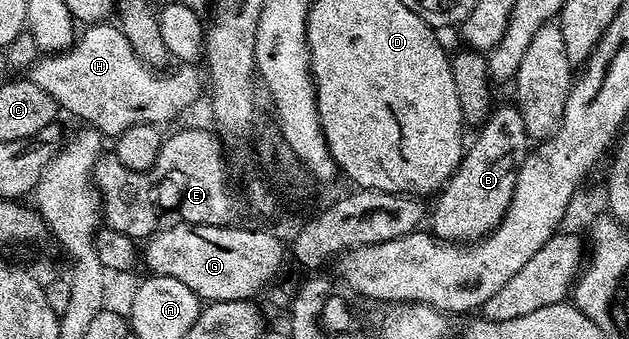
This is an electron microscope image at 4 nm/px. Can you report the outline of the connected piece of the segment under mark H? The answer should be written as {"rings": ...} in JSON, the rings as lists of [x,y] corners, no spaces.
{"rings":[[[113,22],[91,24],[84,31],[65,51],[42,55],[27,72],[28,80],[35,82],[39,90],[47,90],[54,102],[64,111],[66,108],[71,115],[78,116],[82,125],[96,128],[106,137],[116,138],[136,124],[166,126],[165,124],[171,123],[180,112],[187,111],[200,98],[203,72],[197,66],[181,66],[178,67],[181,68],[178,72],[165,72],[169,70],[158,70],[145,64],[139,54],[135,54],[131,42],[120,27]]]}

